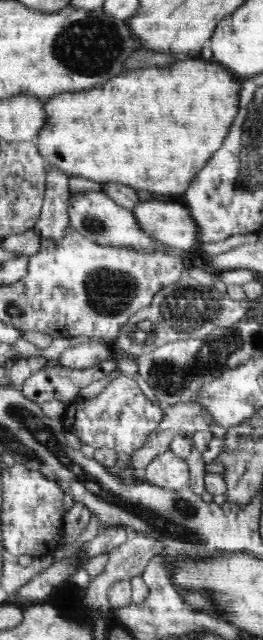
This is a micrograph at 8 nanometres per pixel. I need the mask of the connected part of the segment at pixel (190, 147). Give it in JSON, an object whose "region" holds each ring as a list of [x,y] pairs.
{"region":[[[182,58],[159,67],[141,68],[133,70],[125,76],[117,76],[109,80],[101,90],[85,90],[79,92],[63,92],[47,99],[42,105],[44,112],[44,123],[38,130],[35,139],[35,146],[38,154],[45,159],[48,167],[54,170],[63,171],[67,176],[81,176],[87,180],[100,183],[119,183],[126,187],[133,187],[136,190],[148,190],[151,193],[171,195],[180,197],[195,178],[196,174],[207,164],[210,156],[213,156],[217,149],[221,148],[222,141],[225,140],[229,126],[233,124],[234,114],[238,102],[238,90],[240,85],[231,76],[230,72],[217,62],[206,61],[202,58]]]}

